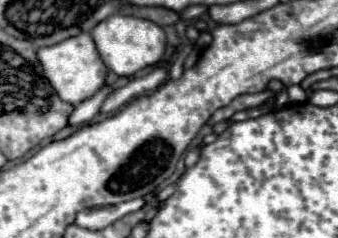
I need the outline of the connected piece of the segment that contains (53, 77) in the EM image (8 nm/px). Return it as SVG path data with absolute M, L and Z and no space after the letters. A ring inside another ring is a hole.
M79 33L77 37L69 37L69 41L61 41L53 47L43 47L37 51L37 57L41 61L45 77L65 103L79 105L81 101L93 97L105 85L107 67L101 61L93 37L89 33Z

